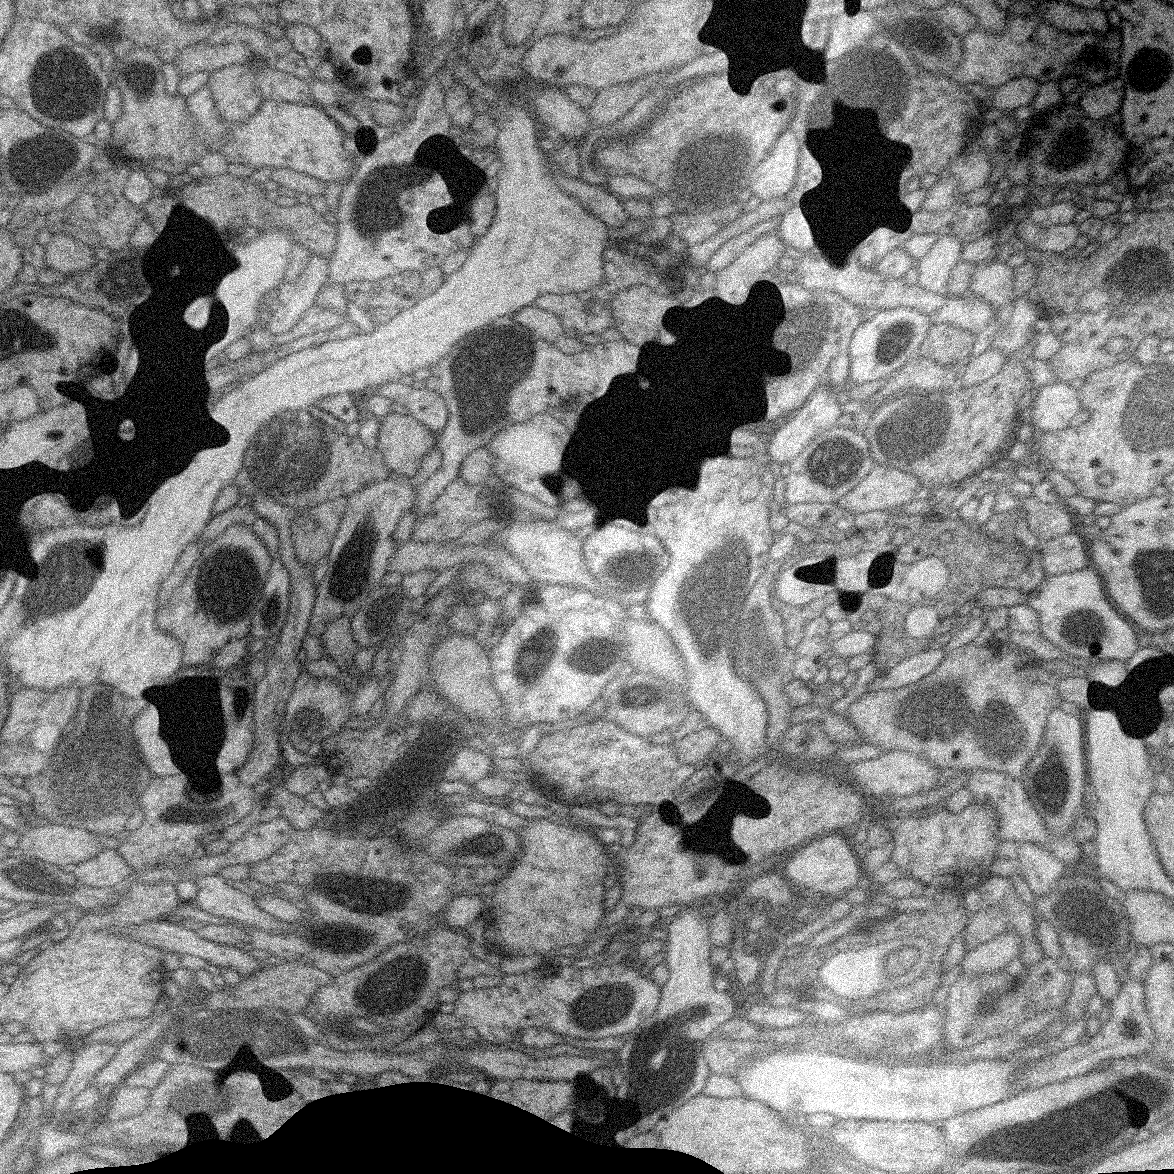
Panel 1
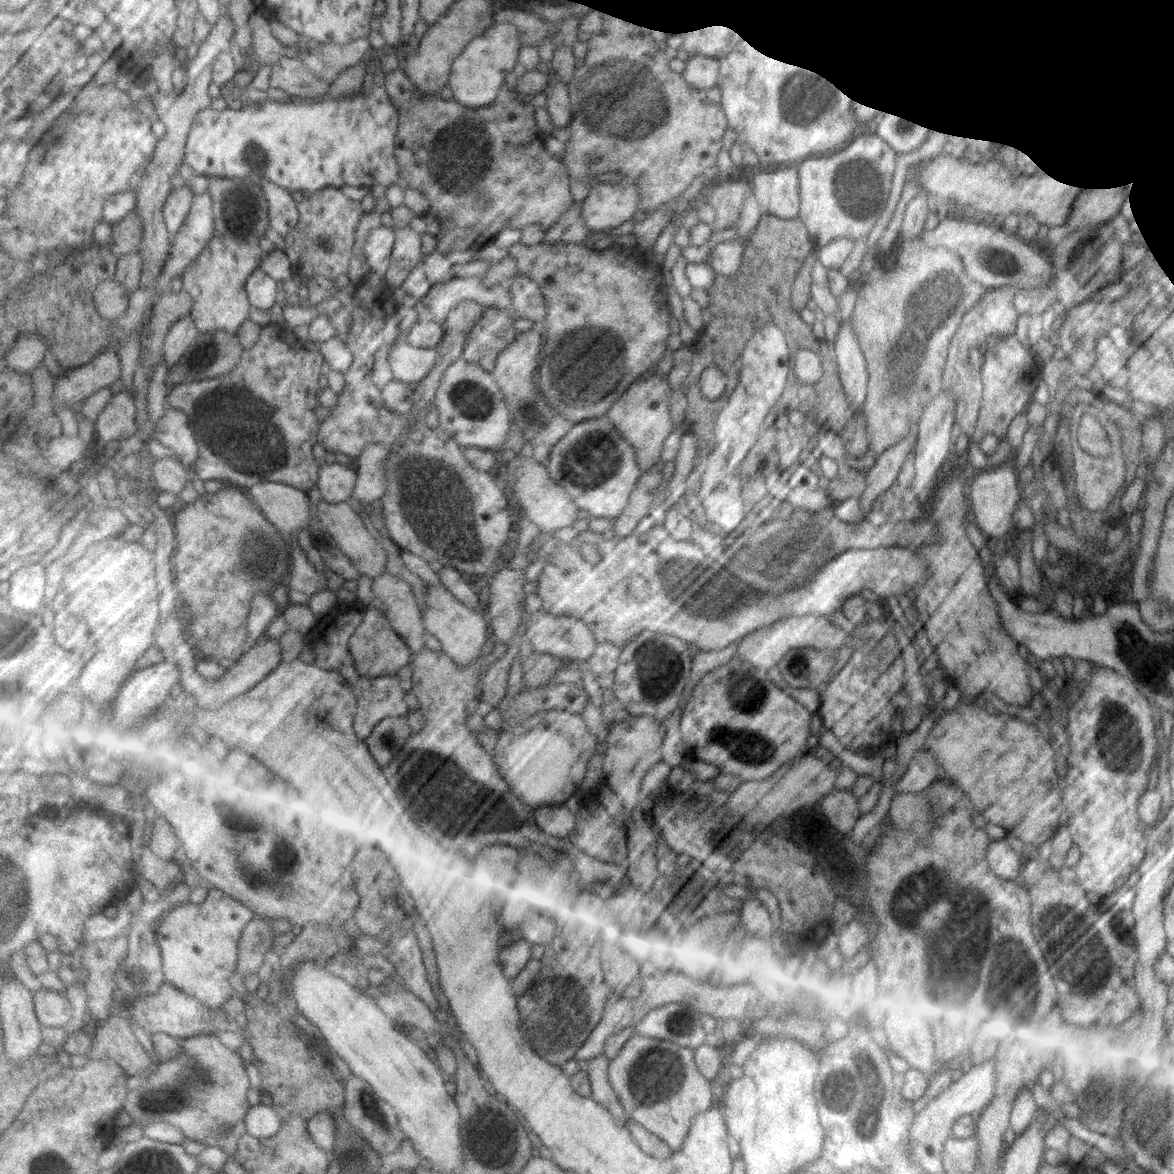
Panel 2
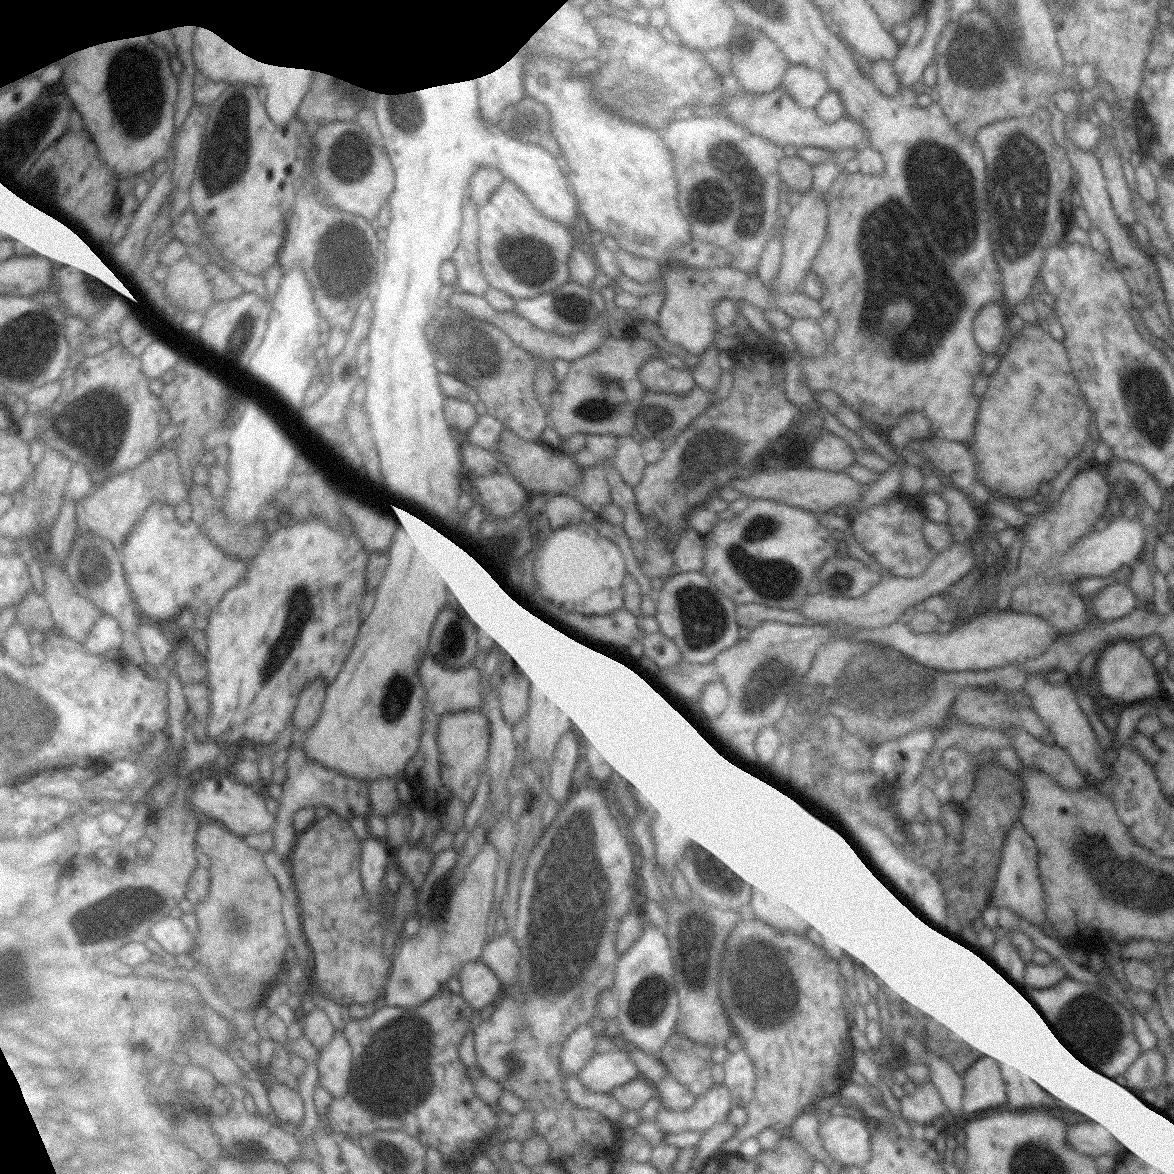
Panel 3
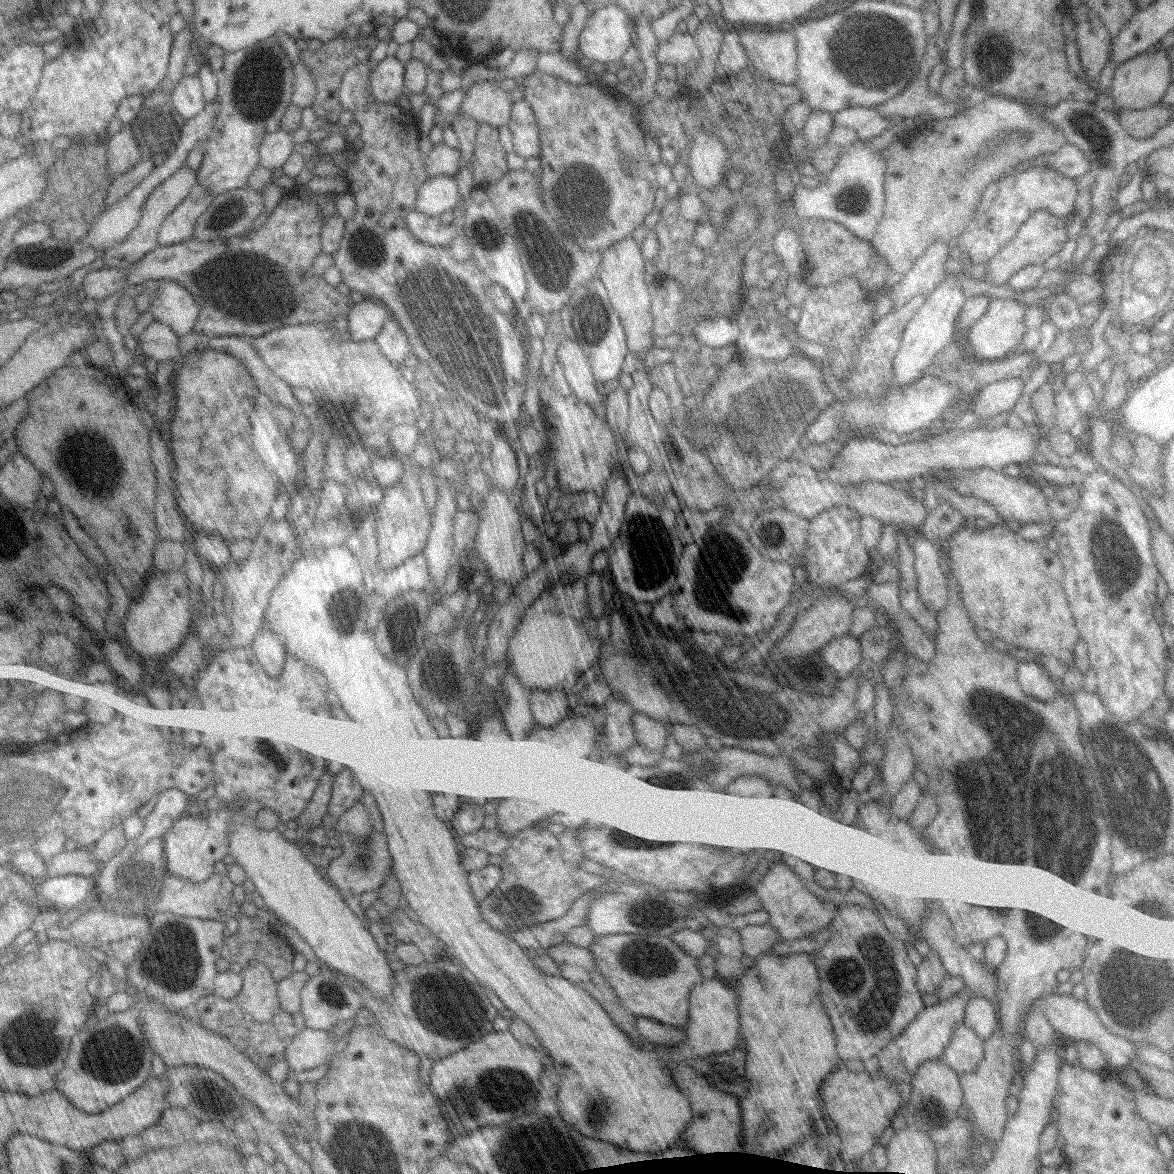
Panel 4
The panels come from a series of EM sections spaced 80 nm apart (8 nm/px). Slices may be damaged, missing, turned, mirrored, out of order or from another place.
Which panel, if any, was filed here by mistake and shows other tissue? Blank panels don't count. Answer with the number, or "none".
none

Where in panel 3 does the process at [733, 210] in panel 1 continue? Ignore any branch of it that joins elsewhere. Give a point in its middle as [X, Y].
[416, 861]

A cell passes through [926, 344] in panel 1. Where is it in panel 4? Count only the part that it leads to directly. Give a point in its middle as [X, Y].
[490, 162]

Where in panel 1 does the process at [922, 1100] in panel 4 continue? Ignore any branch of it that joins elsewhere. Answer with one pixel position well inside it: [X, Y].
[106, 868]

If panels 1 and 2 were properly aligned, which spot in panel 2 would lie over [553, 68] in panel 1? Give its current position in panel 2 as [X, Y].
[113, 677]

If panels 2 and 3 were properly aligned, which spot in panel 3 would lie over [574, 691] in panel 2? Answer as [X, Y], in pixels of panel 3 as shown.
[624, 623]

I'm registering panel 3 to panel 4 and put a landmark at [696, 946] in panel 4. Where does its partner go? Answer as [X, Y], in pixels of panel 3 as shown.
[581, 268]

